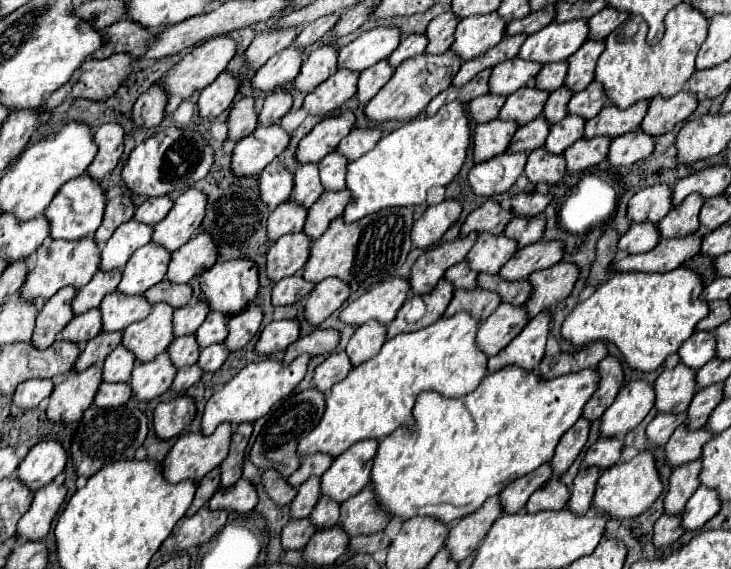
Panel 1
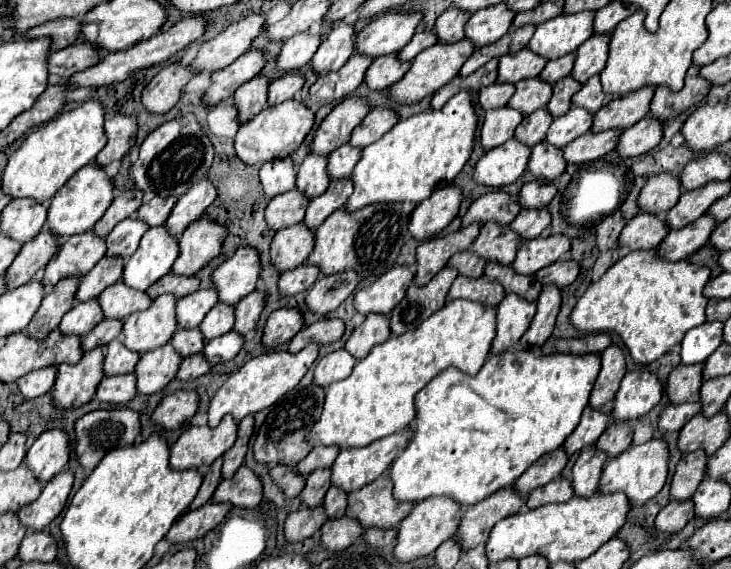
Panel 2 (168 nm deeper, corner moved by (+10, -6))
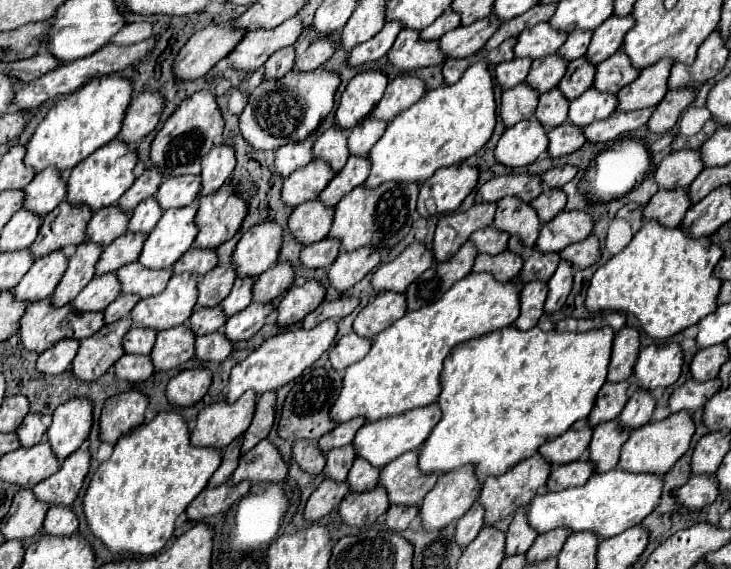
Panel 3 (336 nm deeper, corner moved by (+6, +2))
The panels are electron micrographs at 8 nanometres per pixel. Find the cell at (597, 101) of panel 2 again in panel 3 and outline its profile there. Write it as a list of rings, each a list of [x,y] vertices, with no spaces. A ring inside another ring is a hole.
[[[617,50],[605,62],[597,66],[595,88],[601,92],[617,94],[621,88],[633,82],[639,76],[639,70],[631,66],[629,56],[623,50]]]

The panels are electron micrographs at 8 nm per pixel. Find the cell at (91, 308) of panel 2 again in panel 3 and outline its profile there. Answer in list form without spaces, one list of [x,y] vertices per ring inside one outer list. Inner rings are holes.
[[[101,274],[95,276],[73,300],[73,306],[79,312],[93,312],[93,310],[105,310],[109,302],[113,302],[121,294],[121,282],[117,280],[117,274]]]

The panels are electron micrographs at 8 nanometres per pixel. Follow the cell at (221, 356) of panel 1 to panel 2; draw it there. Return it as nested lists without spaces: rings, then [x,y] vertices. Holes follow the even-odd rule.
[[[227,332],[225,336],[219,336],[219,338],[213,338],[205,344],[203,348],[203,356],[205,360],[215,366],[215,364],[221,364],[221,362],[227,362],[231,360],[243,346],[243,336],[239,336],[237,332]]]

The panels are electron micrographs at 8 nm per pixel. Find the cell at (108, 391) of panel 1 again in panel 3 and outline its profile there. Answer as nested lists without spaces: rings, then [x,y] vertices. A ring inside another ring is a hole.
[[[123,354],[113,368],[117,378],[127,382],[143,382],[155,372],[153,364],[149,362],[149,356],[141,356],[141,354]]]

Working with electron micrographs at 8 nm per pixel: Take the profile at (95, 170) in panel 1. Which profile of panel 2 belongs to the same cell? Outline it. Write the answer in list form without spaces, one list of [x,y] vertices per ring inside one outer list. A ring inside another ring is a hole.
[[[113,116],[105,120],[105,136],[107,144],[105,148],[97,154],[95,164],[97,166],[107,166],[115,160],[121,160],[125,152],[133,146],[135,142],[135,132],[137,132],[137,122],[131,116]]]

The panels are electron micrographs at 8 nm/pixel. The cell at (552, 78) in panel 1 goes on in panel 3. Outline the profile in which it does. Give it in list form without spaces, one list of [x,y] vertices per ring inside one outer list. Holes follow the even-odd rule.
[[[583,30],[571,32],[567,42],[559,48],[559,56],[565,60],[575,60],[575,58],[585,56],[589,42],[591,42],[591,36],[593,36],[593,32],[583,32]]]

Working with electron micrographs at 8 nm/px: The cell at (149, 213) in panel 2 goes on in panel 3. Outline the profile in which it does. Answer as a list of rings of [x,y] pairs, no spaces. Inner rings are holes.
[[[193,174],[169,176],[161,184],[157,192],[157,200],[163,210],[183,208],[195,202],[199,198],[199,192],[201,192],[201,176],[193,176]]]

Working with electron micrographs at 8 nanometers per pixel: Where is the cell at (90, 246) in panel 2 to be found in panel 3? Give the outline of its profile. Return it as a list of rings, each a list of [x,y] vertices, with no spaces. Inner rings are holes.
[[[115,204],[109,208],[101,208],[101,212],[93,212],[93,218],[87,224],[87,240],[109,246],[117,236],[127,232],[129,214],[131,212],[125,212]]]

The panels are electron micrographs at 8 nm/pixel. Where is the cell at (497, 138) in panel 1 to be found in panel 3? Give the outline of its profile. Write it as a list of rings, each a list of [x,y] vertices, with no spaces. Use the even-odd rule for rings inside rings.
[[[527,82],[517,84],[517,86],[503,92],[499,116],[503,118],[507,128],[515,126],[521,120],[533,118],[535,108],[537,108],[537,100],[539,100],[539,94],[535,88],[531,88]]]

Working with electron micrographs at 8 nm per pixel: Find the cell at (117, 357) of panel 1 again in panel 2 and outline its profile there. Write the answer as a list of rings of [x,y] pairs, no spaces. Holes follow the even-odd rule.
[[[113,340],[105,346],[105,362],[103,372],[105,376],[119,376],[119,374],[131,374],[135,364],[139,360],[137,352],[127,350],[119,340]]]

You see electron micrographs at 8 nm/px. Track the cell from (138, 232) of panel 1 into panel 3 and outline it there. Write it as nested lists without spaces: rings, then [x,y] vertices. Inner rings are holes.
[[[151,196],[147,200],[143,200],[135,210],[133,210],[133,216],[129,220],[129,230],[131,232],[145,232],[149,234],[155,224],[159,222],[159,218],[163,216],[163,210],[161,206],[157,204],[157,198]]]

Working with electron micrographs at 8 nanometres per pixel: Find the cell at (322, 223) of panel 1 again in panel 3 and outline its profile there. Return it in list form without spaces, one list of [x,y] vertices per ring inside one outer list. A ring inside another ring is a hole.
[[[349,158],[345,168],[329,182],[329,188],[325,188],[319,196],[329,206],[335,206],[347,192],[351,192],[355,186],[361,186],[369,176],[369,158]]]

